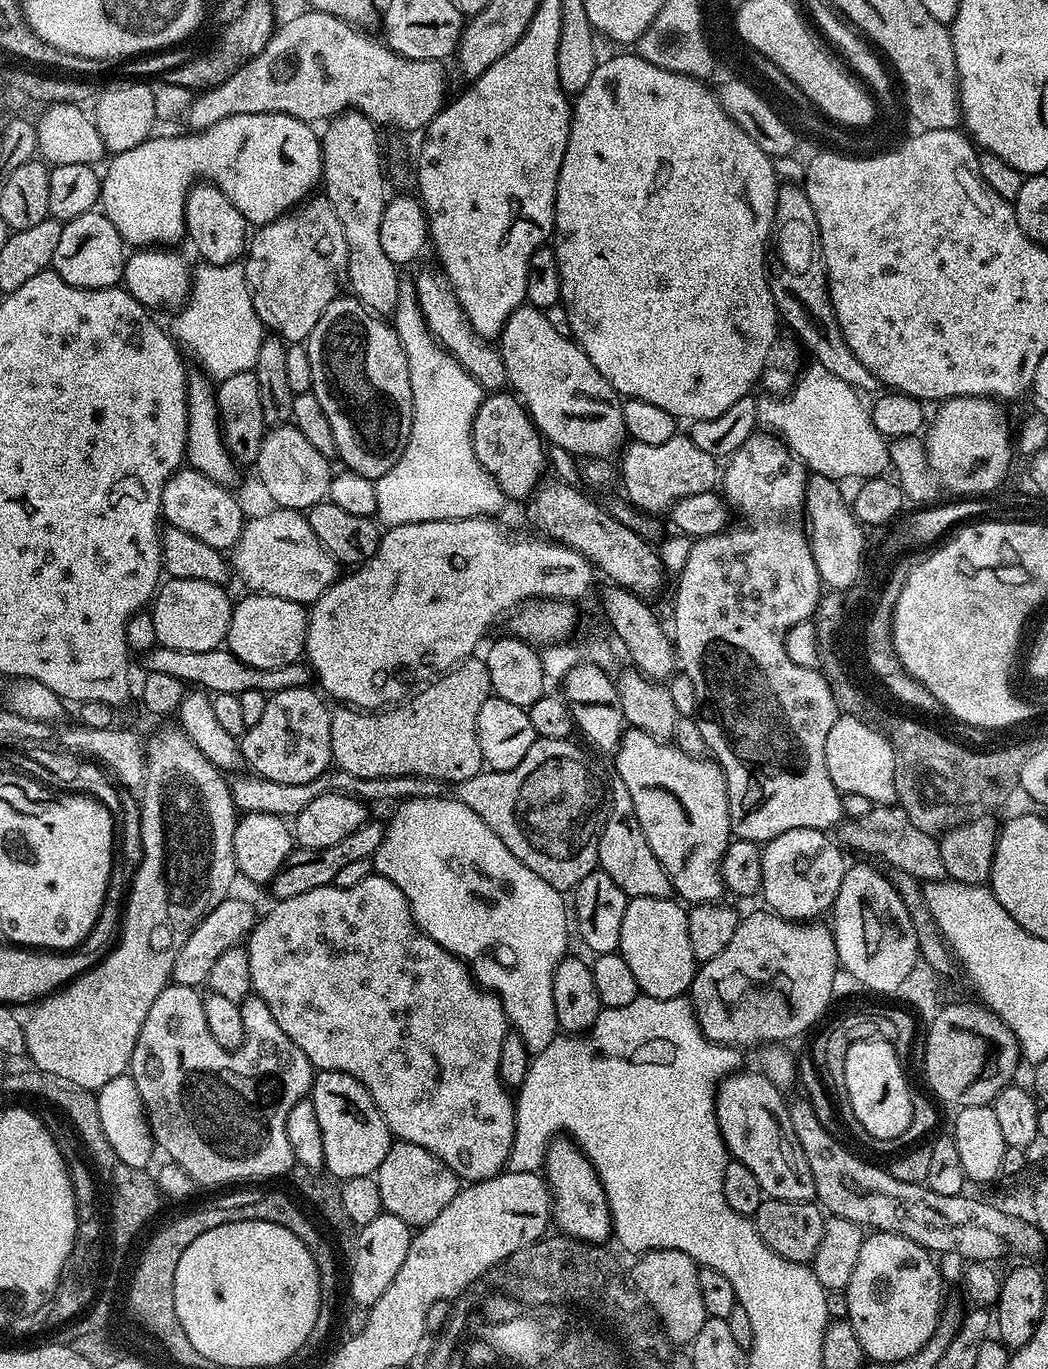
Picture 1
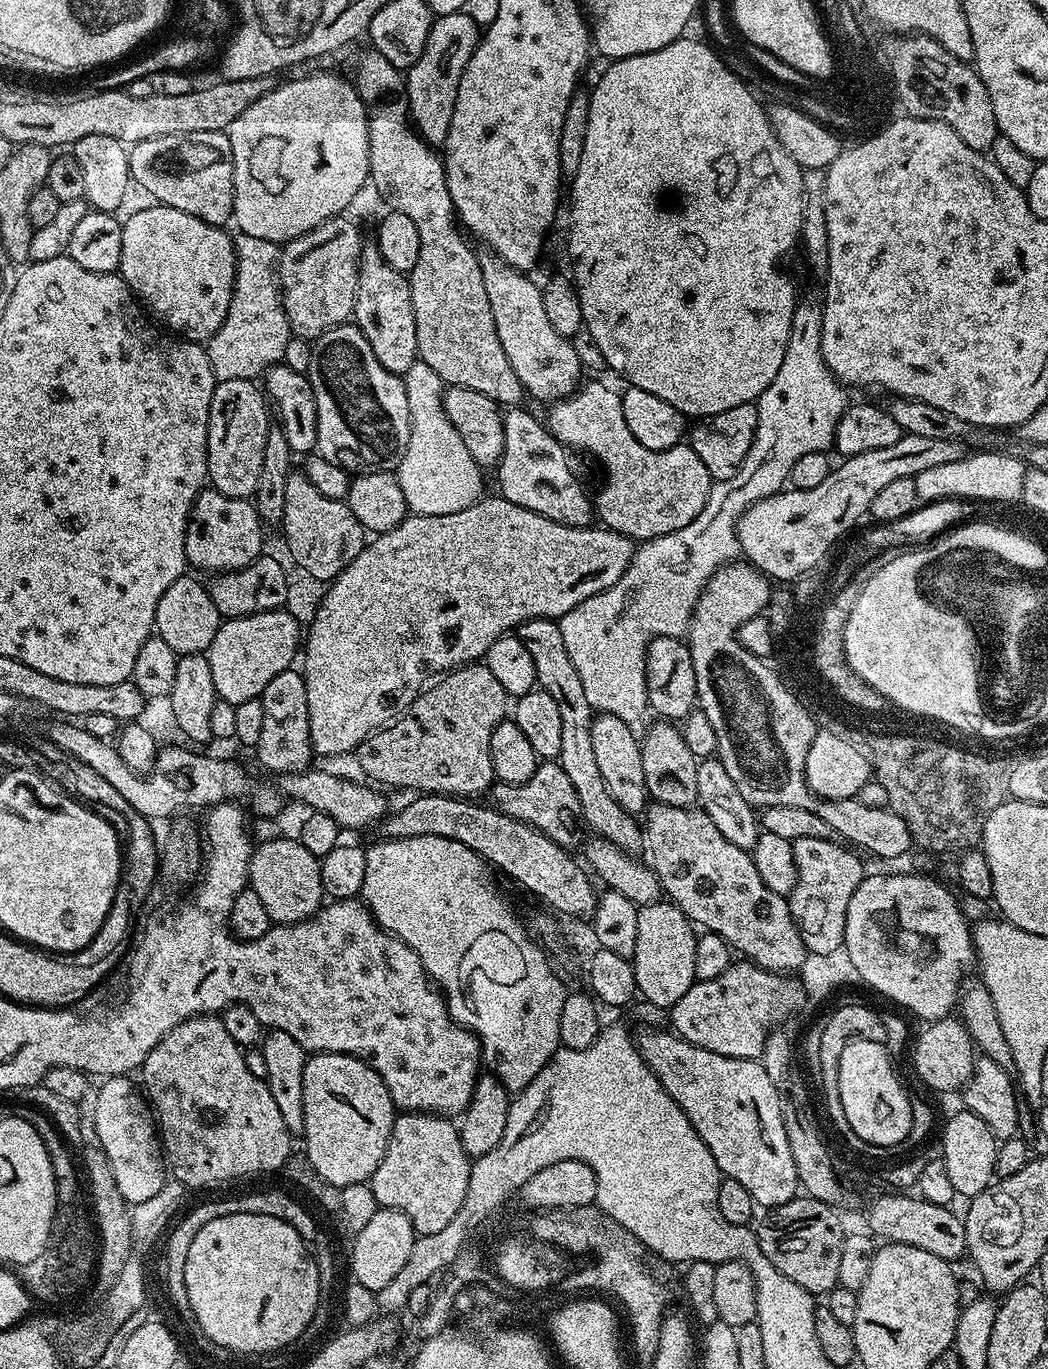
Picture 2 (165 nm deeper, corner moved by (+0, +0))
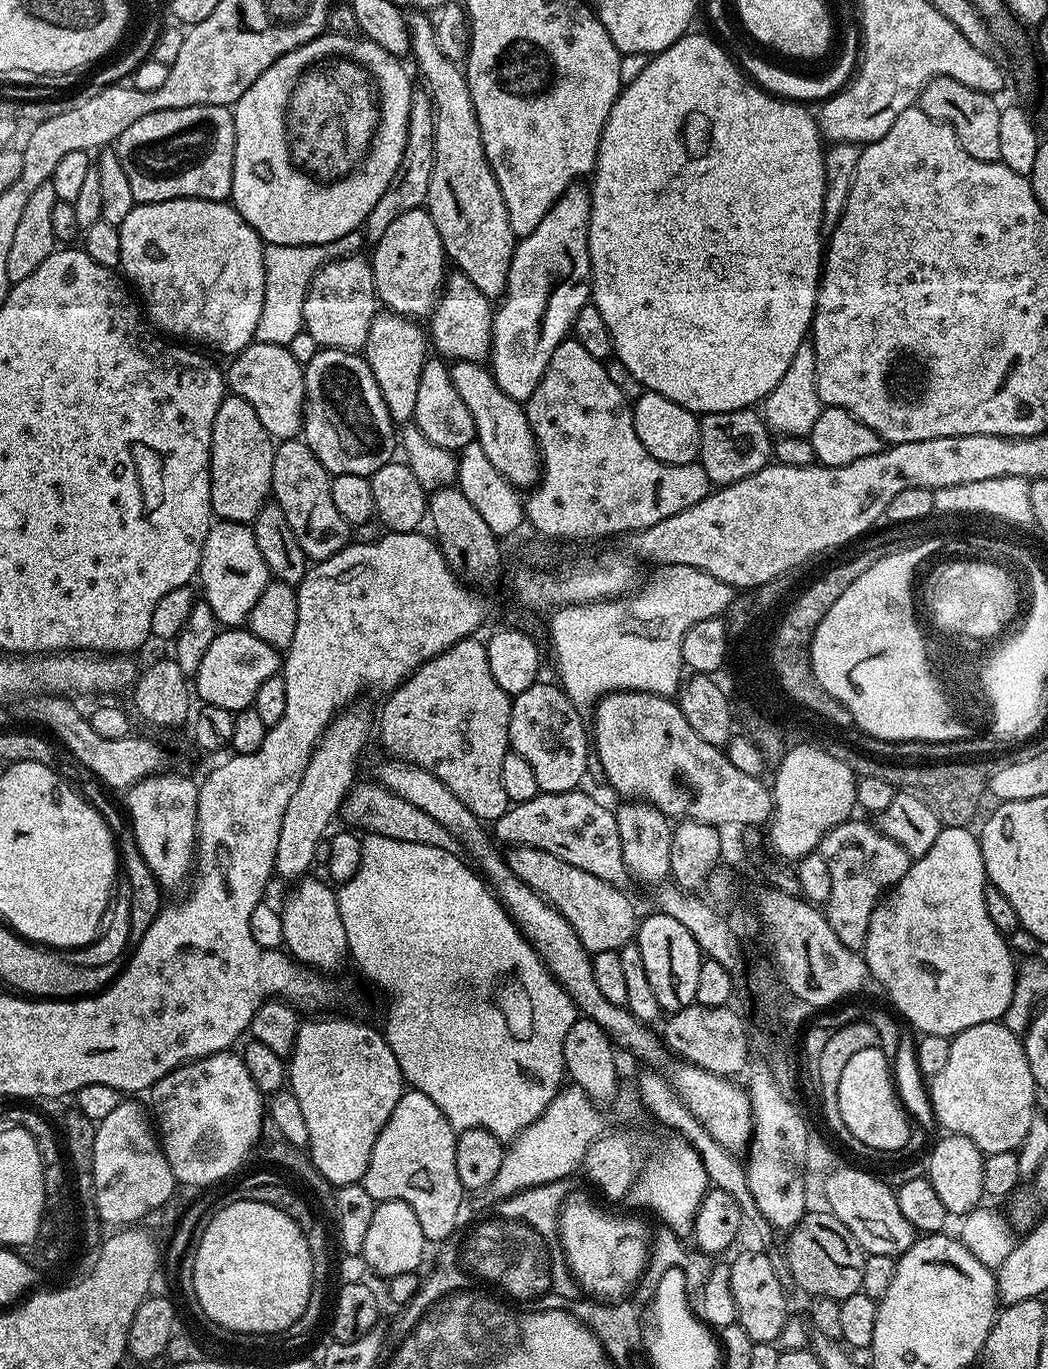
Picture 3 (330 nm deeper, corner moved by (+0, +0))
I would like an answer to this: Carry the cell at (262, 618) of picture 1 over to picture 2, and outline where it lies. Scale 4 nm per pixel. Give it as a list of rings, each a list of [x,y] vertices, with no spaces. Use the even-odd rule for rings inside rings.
[[[284,608],[225,619],[206,653],[217,697],[234,705],[257,699],[266,690],[270,678],[293,667],[292,659],[295,656],[297,659],[301,648],[302,624]]]

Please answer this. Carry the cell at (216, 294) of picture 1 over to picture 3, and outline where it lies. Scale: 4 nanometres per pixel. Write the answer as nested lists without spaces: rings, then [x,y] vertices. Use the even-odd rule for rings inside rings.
[[[357,230],[338,238],[333,244],[303,244],[302,246],[282,246],[270,244],[264,250],[266,270],[266,294],[262,302],[262,318],[258,318],[256,340],[262,344],[288,345],[294,334],[304,331],[302,306],[306,302],[308,283],[316,277],[316,271],[332,260],[355,256],[366,244],[363,231]]]

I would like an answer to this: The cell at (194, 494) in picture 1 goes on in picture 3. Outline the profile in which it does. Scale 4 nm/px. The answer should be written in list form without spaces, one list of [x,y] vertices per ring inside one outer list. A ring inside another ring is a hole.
[[[217,519],[206,534],[198,573],[198,584],[200,580],[200,588],[204,591],[203,603],[214,610],[217,625],[228,630],[247,625],[250,610],[254,610],[258,598],[262,598],[262,590],[266,590],[269,579],[266,558],[262,558],[262,550],[258,550],[251,527]]]

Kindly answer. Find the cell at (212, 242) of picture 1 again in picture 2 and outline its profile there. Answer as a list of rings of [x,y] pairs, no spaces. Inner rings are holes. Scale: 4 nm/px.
[[[194,130],[194,134],[162,134],[162,138],[146,138],[146,142],[131,145],[128,165],[132,180],[140,183],[153,197],[155,203],[165,204],[167,208],[182,210],[182,214],[194,214],[202,222],[224,226],[233,219],[236,206],[236,171],[234,154],[230,150],[227,131]]]

